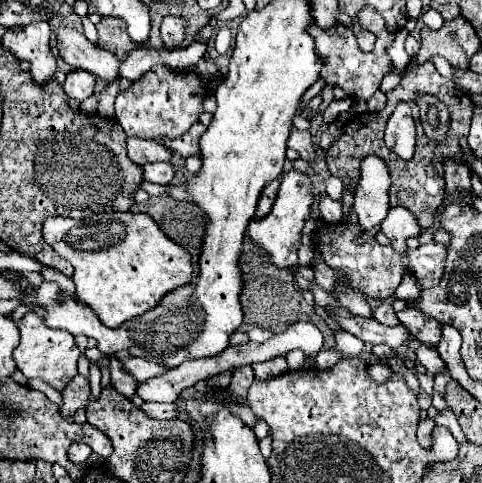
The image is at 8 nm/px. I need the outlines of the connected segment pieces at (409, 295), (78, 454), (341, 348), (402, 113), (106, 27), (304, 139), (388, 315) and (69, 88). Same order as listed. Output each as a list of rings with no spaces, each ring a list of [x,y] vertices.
[[[406,270],[406,272],[404,272],[402,282],[400,282],[400,286],[396,288],[396,296],[402,298],[402,300],[406,300],[406,302],[416,302],[416,304],[420,302],[422,288],[420,288],[420,284],[418,284],[418,280],[416,280],[416,276],[414,276],[412,270]]]
[[[72,444],[70,450],[68,450],[68,456],[70,456],[72,464],[86,464],[90,454],[92,454],[92,450],[86,444]]]
[[[336,328],[332,330],[332,336],[336,340],[336,350],[348,358],[348,356],[360,356],[362,354],[362,348],[364,348],[364,342],[360,338],[356,338],[354,334],[350,334],[348,330],[344,328]]]
[[[400,102],[386,124],[384,134],[386,146],[396,152],[402,160],[410,160],[416,152],[416,126],[412,122],[412,111],[408,104]]]
[[[102,18],[96,24],[96,30],[100,36],[98,46],[114,52],[120,62],[126,60],[126,54],[136,48],[136,44],[128,36],[126,22],[122,18]]]
[[[292,128],[292,134],[290,134],[290,140],[288,140],[288,148],[296,150],[300,154],[302,160],[314,164],[316,162],[316,148],[312,144],[312,136],[308,130],[294,130]]]
[[[384,300],[376,310],[374,310],[374,318],[386,326],[396,326],[398,318],[396,318],[396,310],[392,306],[390,300]]]
[[[68,72],[66,82],[64,82],[64,92],[74,98],[74,100],[86,100],[94,94],[96,78],[90,72]]]

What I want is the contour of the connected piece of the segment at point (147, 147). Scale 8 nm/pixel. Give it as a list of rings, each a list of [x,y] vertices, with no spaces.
[[[128,138],[128,158],[144,166],[148,162],[168,162],[172,152],[156,140],[142,140],[142,138]]]

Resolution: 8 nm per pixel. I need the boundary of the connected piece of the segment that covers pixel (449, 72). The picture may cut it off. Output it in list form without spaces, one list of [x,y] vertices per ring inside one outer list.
[[[435,56],[433,58],[433,63],[436,70],[444,77],[452,79],[454,76],[454,70],[450,63],[441,56]]]

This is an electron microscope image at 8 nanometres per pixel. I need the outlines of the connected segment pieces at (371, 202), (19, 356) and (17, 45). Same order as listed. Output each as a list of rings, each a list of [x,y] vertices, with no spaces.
[[[366,156],[360,168],[360,186],[354,198],[354,212],[358,216],[358,224],[364,230],[376,228],[380,224],[390,206],[388,206],[388,188],[390,176],[382,158]]]
[[[26,312],[24,318],[18,320],[20,344],[14,350],[14,360],[16,360],[18,370],[26,378],[42,378],[42,380],[50,382],[54,388],[62,390],[78,374],[76,364],[78,364],[78,358],[80,358],[80,350],[78,350],[70,332],[48,328],[42,322],[44,320],[38,318],[36,312]]]
[[[34,22],[26,28],[10,28],[2,36],[2,48],[18,60],[30,62],[30,76],[36,84],[56,80],[56,60],[48,48],[50,26],[48,22]]]

